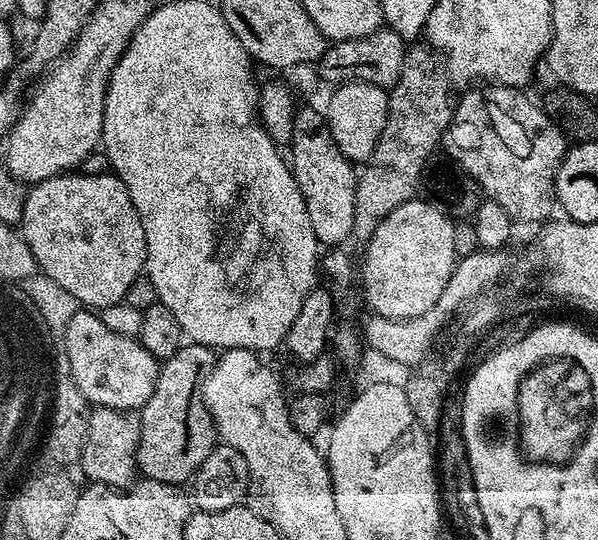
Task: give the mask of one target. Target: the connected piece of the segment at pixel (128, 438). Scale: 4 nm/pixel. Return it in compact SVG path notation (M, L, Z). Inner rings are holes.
M95 407L88 418L80 461L80 469L87 476L87 481L106 484L115 490L129 488L136 476L136 455L141 429L142 421L137 411Z

